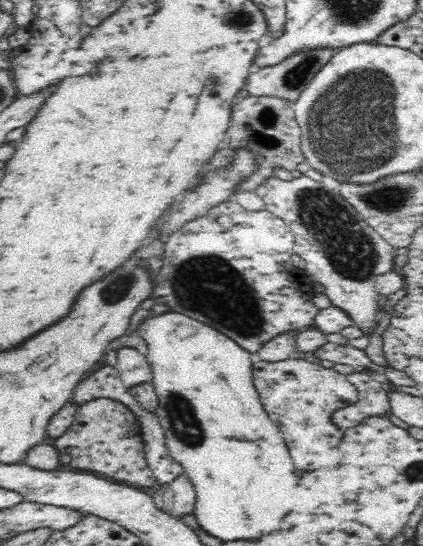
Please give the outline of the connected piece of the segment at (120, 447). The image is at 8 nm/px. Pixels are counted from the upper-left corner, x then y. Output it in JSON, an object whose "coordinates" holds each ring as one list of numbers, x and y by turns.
{"coordinates":[[97,398,77,408,71,426,56,439,53,445,59,453,69,454,72,467,94,471,123,480,130,486,149,491,157,483,144,457,144,442,136,416,121,402]]}

